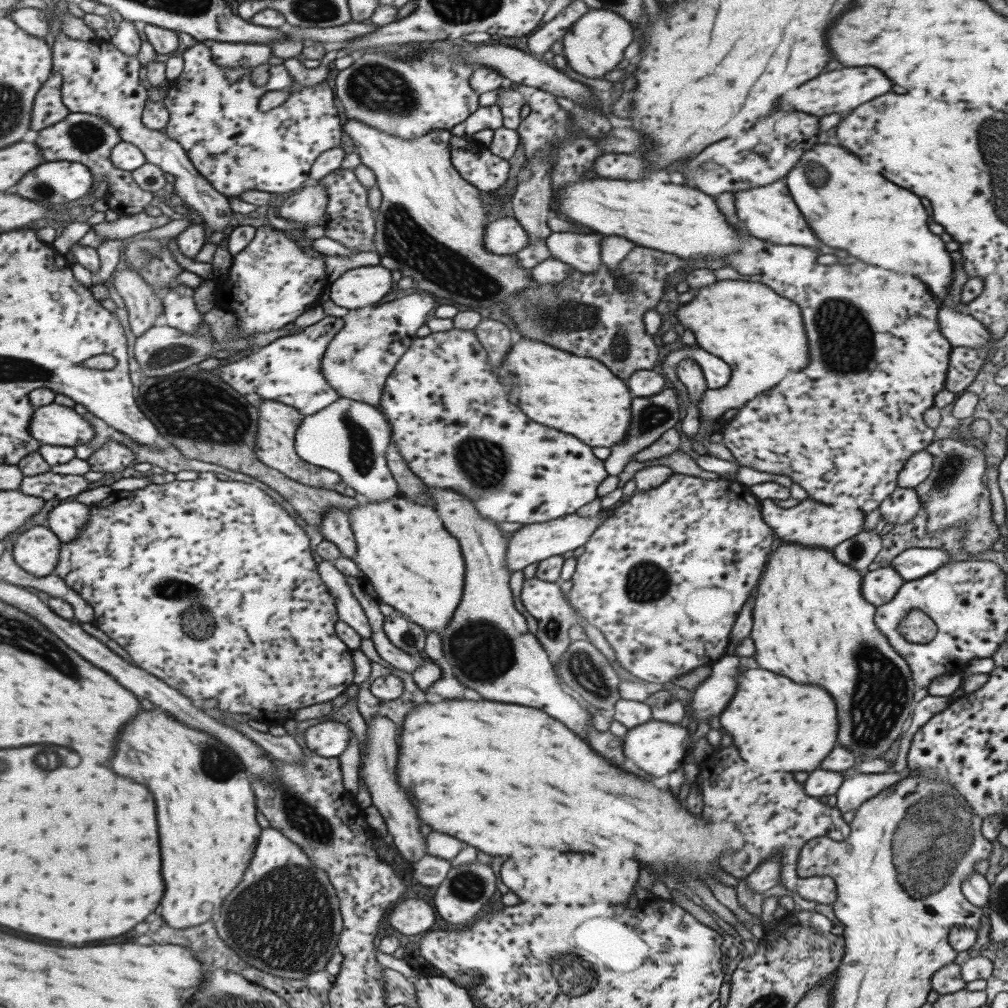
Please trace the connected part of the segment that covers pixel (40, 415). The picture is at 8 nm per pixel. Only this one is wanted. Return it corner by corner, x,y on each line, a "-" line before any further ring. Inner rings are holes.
47,404
34,408
28,427
30,436
39,444
65,445
88,444
94,431
90,424
72,408

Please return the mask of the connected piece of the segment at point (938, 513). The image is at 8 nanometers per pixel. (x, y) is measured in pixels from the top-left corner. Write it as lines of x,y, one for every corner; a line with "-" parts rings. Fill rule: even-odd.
961,439
931,442
925,451
931,453
931,470
921,483
914,486
920,505
927,512
927,533
943,531
951,525
961,525
965,536
961,548
974,555
991,548
999,538
998,526
991,519
989,491
983,486
985,456
979,449

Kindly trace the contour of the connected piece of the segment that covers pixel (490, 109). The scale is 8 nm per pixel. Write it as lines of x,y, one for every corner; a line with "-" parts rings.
482,106
471,113
463,122
451,127
450,133
470,139
475,132
483,129
495,130
502,126
502,114
499,106

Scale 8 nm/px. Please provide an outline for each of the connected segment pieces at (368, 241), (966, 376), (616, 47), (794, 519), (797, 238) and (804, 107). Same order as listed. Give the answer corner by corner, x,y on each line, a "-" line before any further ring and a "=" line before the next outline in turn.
337,168
317,180
327,191
325,212
318,224
327,231
327,236
357,252
373,250
374,212
367,206
366,190
356,179
352,170
=
951,347
944,390
952,393
965,392
979,373
984,361
991,357
989,347
=
588,7
581,17
574,21
563,35
564,59
569,68
589,78
603,78
606,72
615,69
616,64
623,59
624,48
633,40
630,24
619,14
602,8
=
771,499
760,501
761,519
773,529
776,542
797,543
803,546
823,547
832,550
837,544
850,539
863,531
865,515
859,508
855,510
837,510
833,506
820,504
815,500
806,499
792,508
778,508
=
783,179
733,192
733,204
741,228
759,240
767,240
771,244
807,246
807,248
817,246
819,242
803,220
803,215
799,212
797,205
791,200
=
867,66
867,68
843,68
843,70
835,70
835,72
831,70
831,72
819,74
817,78
801,84
799,88
787,92
781,98
779,106
783,110
801,111
817,117
827,116
827,114
833,114
833,112
841,113
843,110
854,109
863,102
867,102
867,100
873,100
875,96
881,96
881,94
889,92
891,86
893,84
877,68

